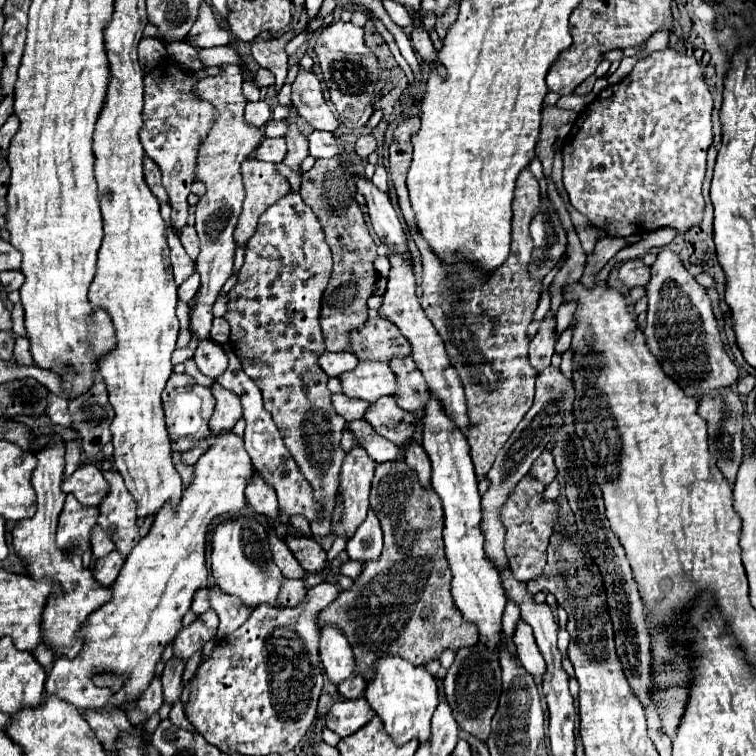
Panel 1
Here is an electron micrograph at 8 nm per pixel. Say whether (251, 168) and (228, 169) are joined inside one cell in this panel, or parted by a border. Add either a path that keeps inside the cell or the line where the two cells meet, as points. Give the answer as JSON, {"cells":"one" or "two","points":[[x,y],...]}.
{"cells":"two","points":[[237,246],[234,239],[234,231],[236,230],[245,199],[241,164],[246,159],[254,157]]}

